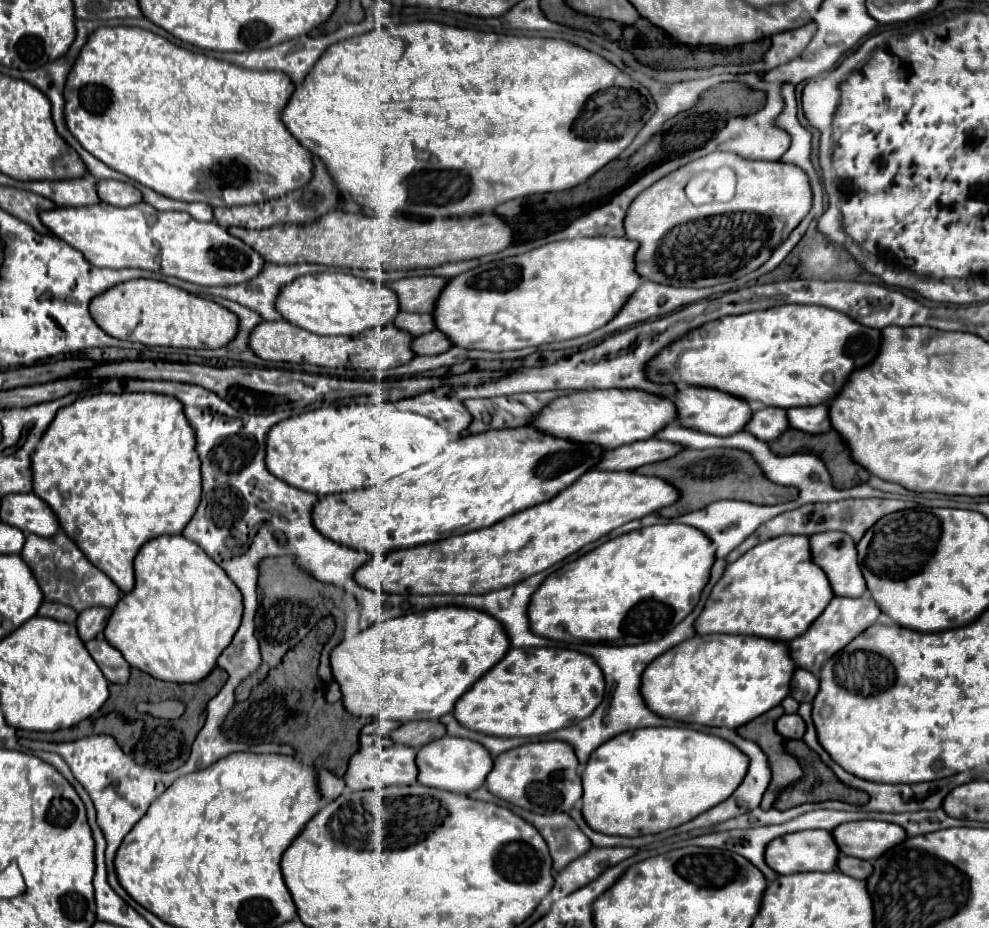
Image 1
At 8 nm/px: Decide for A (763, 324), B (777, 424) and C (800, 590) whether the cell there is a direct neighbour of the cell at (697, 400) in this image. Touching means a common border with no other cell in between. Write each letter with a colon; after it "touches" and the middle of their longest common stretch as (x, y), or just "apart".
A: touches (717, 389)
B: touches (748, 421)
C: apart

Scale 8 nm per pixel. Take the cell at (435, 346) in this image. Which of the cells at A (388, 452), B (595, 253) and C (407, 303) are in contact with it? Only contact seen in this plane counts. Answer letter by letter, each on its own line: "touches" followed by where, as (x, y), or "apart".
A: apart
B: touches (446, 335)
C: apart

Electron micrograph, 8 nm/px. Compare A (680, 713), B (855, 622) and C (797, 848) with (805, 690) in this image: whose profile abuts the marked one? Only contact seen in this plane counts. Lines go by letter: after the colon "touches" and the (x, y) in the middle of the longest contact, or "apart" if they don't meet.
A: touches (791, 680)
B: touches (808, 671)
C: apart

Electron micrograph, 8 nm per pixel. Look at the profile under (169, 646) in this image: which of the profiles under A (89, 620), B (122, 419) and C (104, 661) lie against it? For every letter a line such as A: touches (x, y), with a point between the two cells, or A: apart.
A: touches (107, 620)
B: touches (139, 550)
C: touches (119, 651)

